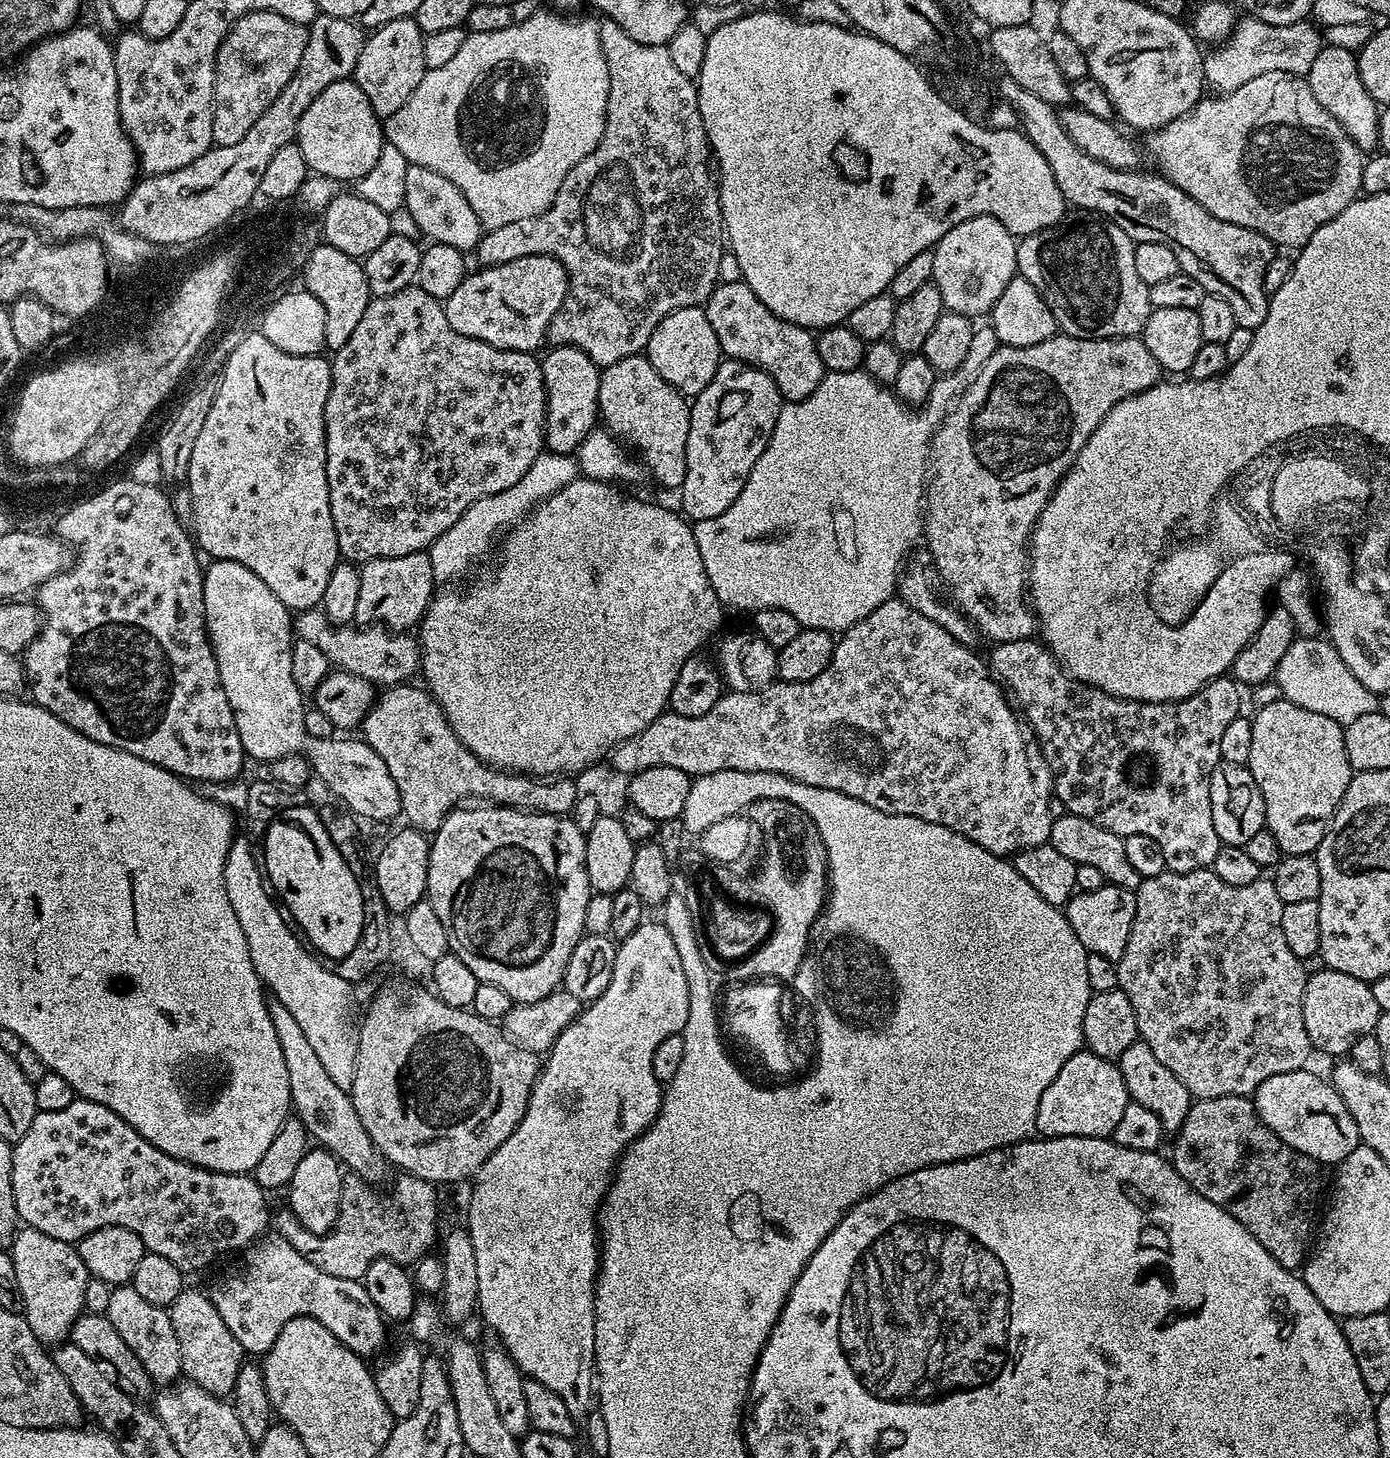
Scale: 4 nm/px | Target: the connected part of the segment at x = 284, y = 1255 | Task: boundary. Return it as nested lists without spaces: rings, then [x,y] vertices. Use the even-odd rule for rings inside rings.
[[[276,1238],[263,1240],[259,1241],[260,1248],[249,1247],[243,1253],[244,1261],[210,1288],[214,1306],[218,1314],[222,1314],[222,1322],[226,1322],[226,1330],[238,1338],[245,1353],[268,1352],[282,1326],[295,1316],[309,1316],[322,1322],[342,1346],[359,1356],[371,1358],[383,1346],[388,1336],[384,1329],[386,1321],[378,1306],[370,1302],[370,1294],[366,1294],[361,1281],[334,1278],[334,1274],[318,1270],[314,1262],[306,1262],[306,1258],[298,1254],[295,1244]]]

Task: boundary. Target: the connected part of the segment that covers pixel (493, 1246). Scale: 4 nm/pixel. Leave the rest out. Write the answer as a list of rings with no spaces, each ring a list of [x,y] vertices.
[[[645,922],[638,926],[629,936],[619,941],[614,958],[614,974],[610,978],[610,986],[602,990],[598,999],[591,1001],[581,1011],[562,1034],[554,1042],[552,1051],[547,1053],[543,1061],[540,1075],[536,1077],[536,1085],[526,1106],[526,1114],[522,1122],[486,1158],[483,1166],[476,1171],[472,1184],[472,1201],[468,1204],[468,1221],[466,1227],[474,1242],[474,1259],[478,1261],[478,1290],[480,1291],[479,1315],[496,1331],[495,1339],[508,1351],[508,1356],[520,1367],[521,1373],[529,1380],[542,1382],[558,1398],[567,1400],[566,1410],[571,1416],[576,1416],[579,1408],[593,1407],[594,1377],[596,1374],[596,1351],[594,1350],[594,1298],[596,1297],[596,1273],[600,1266],[600,1238],[598,1235],[598,1217],[600,1204],[608,1193],[608,1188],[614,1183],[616,1165],[620,1157],[632,1142],[640,1137],[650,1125],[660,1109],[662,1085],[654,1078],[654,1050],[658,1050],[662,1038],[679,1036],[686,1026],[690,1006],[690,990],[686,986],[686,974],[682,971],[682,958],[678,958],[678,950],[674,947],[674,938],[664,929],[663,923]]]

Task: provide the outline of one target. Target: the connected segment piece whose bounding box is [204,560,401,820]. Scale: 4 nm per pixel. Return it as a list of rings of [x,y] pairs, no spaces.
[[[212,560],[204,568],[204,626],[212,641],[212,652],[220,675],[222,690],[226,690],[226,702],[234,714],[238,738],[244,747],[245,757],[271,762],[287,756],[303,754],[312,766],[315,779],[321,780],[338,799],[343,807],[357,818],[365,820],[392,820],[401,815],[398,786],[386,770],[386,762],[363,739],[356,740],[315,740],[306,734],[304,713],[305,693],[292,677],[292,646],[294,643],[294,616],[278,597],[242,562],[233,560]]]

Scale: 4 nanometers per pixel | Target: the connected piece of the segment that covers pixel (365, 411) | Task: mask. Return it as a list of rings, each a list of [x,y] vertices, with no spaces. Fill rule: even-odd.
[[[418,286],[403,288],[402,290],[398,290],[398,294],[372,296],[366,306],[366,311],[362,314],[362,319],[358,321],[358,327],[355,328],[354,334],[350,334],[349,340],[346,341],[346,346],[342,346],[334,353],[330,363],[332,366],[330,398],[326,398],[326,410],[324,411],[324,429],[326,430],[326,482],[330,486],[330,514],[334,518],[334,530],[338,538],[338,550],[345,561],[355,562],[357,565],[361,565],[365,564],[368,560],[398,558],[402,554],[414,554],[415,552],[427,550],[439,536],[446,534],[446,530],[450,530],[450,526],[454,526],[454,522],[458,522],[458,518],[462,518],[462,514],[474,502],[478,502],[490,494],[498,494],[502,490],[514,486],[514,482],[518,482],[518,478],[522,478],[522,474],[526,474],[526,470],[530,470],[534,458],[538,458],[542,449],[545,447],[544,419],[547,414],[546,390],[544,389],[540,360],[531,352],[502,350],[501,348],[490,346],[481,340],[466,338],[466,334],[458,334],[458,330],[454,330],[454,326],[450,326],[450,322],[446,322],[443,303],[434,299],[430,294],[426,294],[426,290],[422,290]]]

